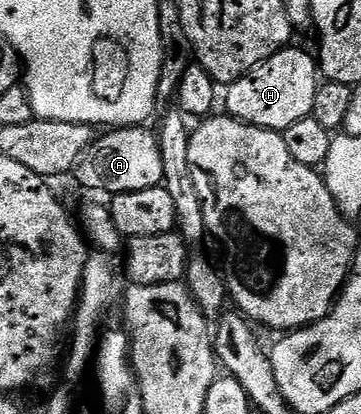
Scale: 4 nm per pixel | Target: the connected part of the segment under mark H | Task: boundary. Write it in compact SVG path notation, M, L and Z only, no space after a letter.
M288 47L241 75L232 85L226 86L227 109L230 116L262 129L282 131L293 127L297 119L311 116L313 95L321 83L321 70L316 58L303 49Z

